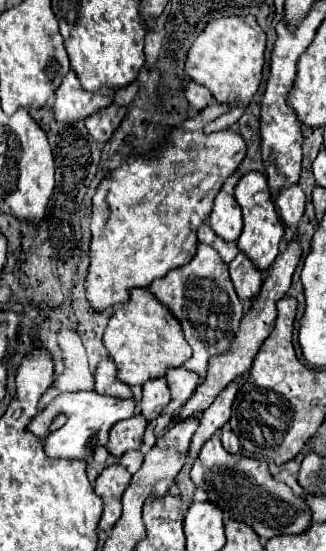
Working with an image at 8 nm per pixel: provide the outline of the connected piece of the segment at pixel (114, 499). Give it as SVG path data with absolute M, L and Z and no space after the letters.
M112 463L108 465L96 479L94 483L94 491L102 497L104 501L104 511L102 511L102 519L98 523L98 527L102 531L110 531L112 525L120 519L122 513L122 503L120 497L124 493L124 489L130 483L130 473L126 467L122 467L120 463Z

